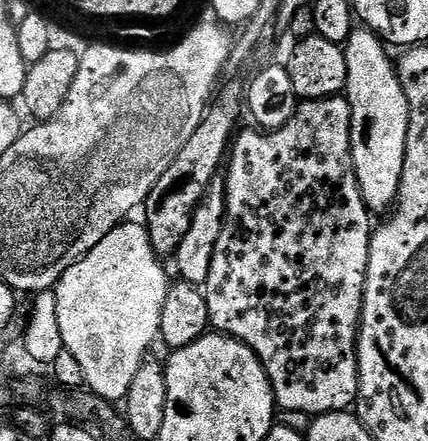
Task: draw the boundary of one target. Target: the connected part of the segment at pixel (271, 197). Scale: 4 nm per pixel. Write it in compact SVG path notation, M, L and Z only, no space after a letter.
M344 95L320 97L316 101L301 100L299 104L297 104L296 114L292 116L282 128L271 131L265 131L259 127L251 128L252 129L241 128L239 132L235 134L234 140L230 145L230 152L226 157L228 198L226 199L224 226L222 227L222 235L218 235L218 243L214 247L214 255L210 263L210 275L204 280L202 286L204 298L210 307L211 328L215 330L215 332L226 333L229 337L246 343L246 347L250 347L254 351L254 355L258 355L258 359L262 363L262 367L266 371L266 375L272 384L277 406L279 406L283 412L285 409L288 413L312 413L311 415L319 415L322 413L342 413L351 410L353 406L355 406L356 396L358 395L358 379L360 376L358 375L358 359L356 358L356 336L360 333L360 312L362 311L362 303L364 302L364 284L366 283L366 271L368 270L368 260L370 259L370 243L372 242L372 234L374 232L374 217L373 214L369 213L366 203L362 199L356 172L352 166L352 152L350 151L350 103L348 102L347 96Z

